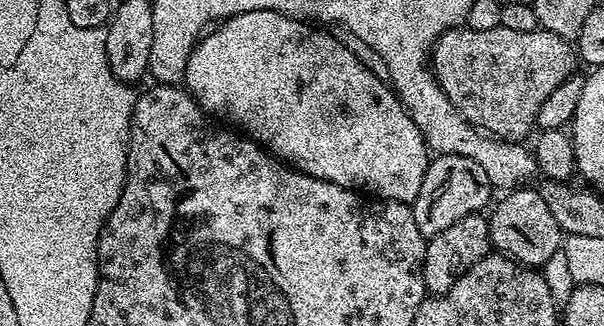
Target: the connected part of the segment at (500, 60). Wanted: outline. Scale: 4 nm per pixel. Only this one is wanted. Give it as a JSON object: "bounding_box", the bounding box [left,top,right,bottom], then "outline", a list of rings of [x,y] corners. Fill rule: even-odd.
{"bounding_box":[430,25,578,141],"outline":[[[467,25],[452,28],[443,37],[437,39],[430,56],[432,72],[440,87],[450,97],[450,101],[466,117],[468,122],[481,131],[509,141],[527,140],[528,130],[536,127],[538,109],[542,101],[570,78],[578,67],[578,56],[573,44],[567,39],[543,29],[530,33],[517,33],[499,26],[476,32]]]}

